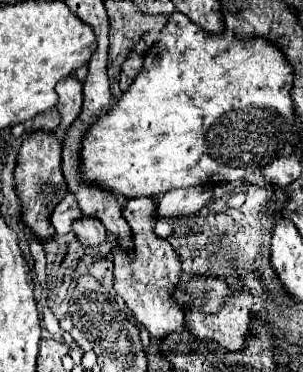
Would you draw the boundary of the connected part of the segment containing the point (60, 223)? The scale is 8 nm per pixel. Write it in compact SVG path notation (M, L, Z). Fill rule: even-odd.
M67 193L67 197L63 197L63 201L51 213L51 227L55 229L55 235L69 233L73 221L79 217L83 217L83 213L81 213L77 201L71 193Z

